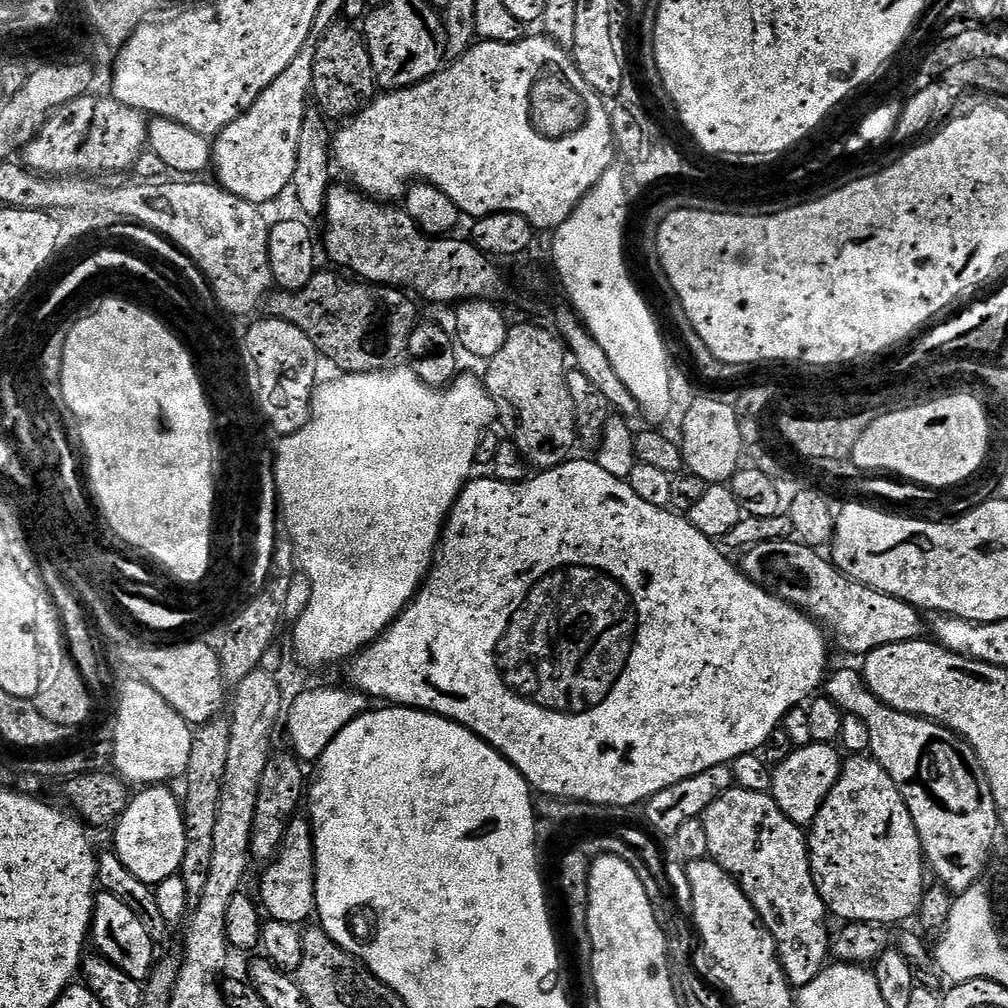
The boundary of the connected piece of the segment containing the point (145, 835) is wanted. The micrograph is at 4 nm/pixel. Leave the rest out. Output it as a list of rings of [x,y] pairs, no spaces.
[[[144,786],[140,792],[131,797],[128,808],[121,814],[114,825],[116,844],[114,851],[122,858],[122,866],[134,874],[134,878],[142,878],[142,882],[150,885],[161,884],[166,878],[177,875],[182,866],[182,854],[186,854],[186,838],[188,831],[184,825],[184,810],[181,801],[171,792],[168,786]]]

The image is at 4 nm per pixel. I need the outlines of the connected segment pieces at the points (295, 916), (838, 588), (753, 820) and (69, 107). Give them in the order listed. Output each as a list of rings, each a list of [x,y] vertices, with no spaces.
[[[297,814],[289,820],[276,857],[263,872],[258,895],[263,911],[278,922],[307,925],[316,910],[316,837],[311,823],[303,815]]]
[[[795,539],[779,540],[778,542],[762,543],[743,553],[744,564],[742,571],[766,589],[770,595],[784,600],[787,604],[793,604],[795,608],[812,617],[825,633],[830,637],[831,643],[836,644],[844,652],[852,656],[863,658],[869,652],[878,650],[878,646],[890,646],[894,642],[910,642],[919,640],[925,635],[926,620],[922,617],[921,609],[913,604],[907,604],[904,600],[894,598],[890,594],[882,594],[870,586],[862,586],[862,582],[854,582],[846,574],[842,574],[827,555],[821,554],[817,549],[797,542]]]
[[[737,786],[722,794],[722,798],[714,802],[714,806],[707,808],[702,819],[706,826],[706,842],[710,845],[709,857],[715,864],[722,866],[726,874],[736,879],[746,898],[760,915],[760,920],[768,927],[768,933],[776,939],[776,953],[780,955],[780,964],[788,983],[793,989],[799,990],[814,982],[814,978],[818,978],[818,974],[824,971],[830,960],[830,913],[814,886],[805,829],[786,818],[771,794],[755,793],[754,790]]]
[[[85,94],[79,96],[74,102],[70,102],[66,106],[56,109],[47,120],[44,121],[44,125],[41,126],[38,135],[28,144],[27,148],[23,149],[22,160],[27,167],[31,168],[33,172],[37,174],[47,174],[52,178],[64,178],[69,174],[80,174],[76,172],[124,172],[127,170],[135,169],[136,160],[143,154],[148,148],[148,126],[150,123],[149,117],[145,113],[134,110],[130,106],[126,106],[122,102],[118,102],[114,98],[107,98],[103,100],[100,96],[92,96],[93,94]]]

